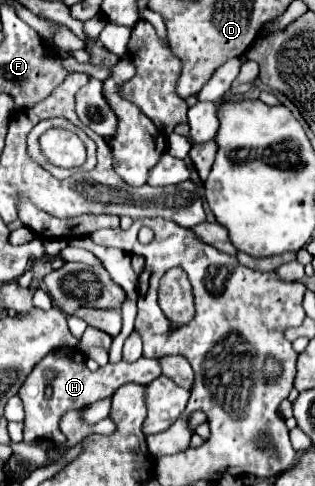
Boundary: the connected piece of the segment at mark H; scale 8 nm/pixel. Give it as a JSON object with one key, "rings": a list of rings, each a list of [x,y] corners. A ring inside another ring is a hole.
{"rings":[[[58,348],[50,354],[46,354],[30,372],[30,376],[26,378],[26,382],[22,384],[18,396],[24,402],[24,412],[26,412],[26,420],[24,420],[24,442],[32,442],[32,440],[52,440],[54,442],[54,450],[48,454],[48,466],[56,464],[56,454],[60,456],[66,450],[66,436],[60,432],[58,428],[58,420],[66,410],[74,410],[74,408],[86,408],[96,400],[102,400],[106,396],[112,396],[120,386],[136,382],[136,384],[148,384],[154,378],[158,378],[160,366],[156,360],[150,358],[140,358],[132,364],[126,362],[118,362],[118,364],[108,364],[104,368],[98,368],[96,372],[90,372],[86,366],[86,356],[78,350],[78,348]],[[46,370],[54,370],[56,376],[52,380],[46,378]],[[46,386],[52,386],[52,398],[46,400],[44,398],[44,390]]]}

